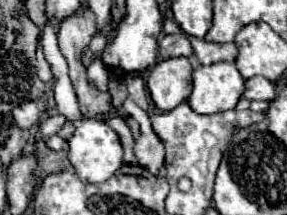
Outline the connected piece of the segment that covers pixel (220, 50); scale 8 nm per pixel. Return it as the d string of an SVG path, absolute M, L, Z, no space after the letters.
M189 37L189 41L193 43L193 55L201 65L211 65L219 61L233 63L237 59L235 43L205 43L195 37Z

